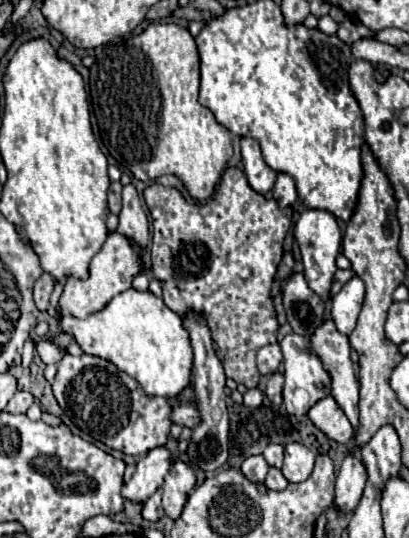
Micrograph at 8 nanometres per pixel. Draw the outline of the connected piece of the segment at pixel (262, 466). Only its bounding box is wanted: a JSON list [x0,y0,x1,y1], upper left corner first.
[241,456,269,484]

